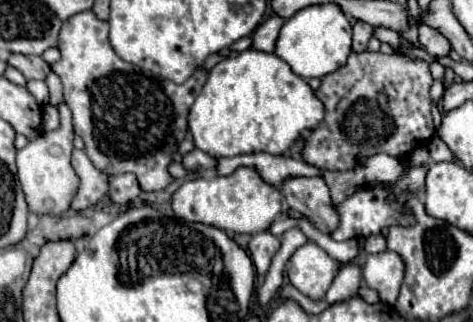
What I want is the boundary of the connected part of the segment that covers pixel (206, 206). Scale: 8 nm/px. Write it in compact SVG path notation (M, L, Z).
M239 167L227 177L213 179L189 179L175 193L171 207L185 221L205 223L217 229L223 229L231 235L247 233L255 235L265 231L281 213L283 195L277 187L265 183L253 167Z

